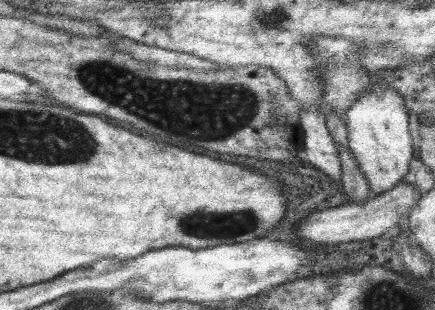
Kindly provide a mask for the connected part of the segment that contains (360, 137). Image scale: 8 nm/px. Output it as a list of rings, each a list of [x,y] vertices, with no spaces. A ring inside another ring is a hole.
[[[373,82],[369,92],[349,106],[346,112],[348,147],[369,184],[372,195],[392,190],[409,171],[411,160],[417,157],[412,146],[409,112],[404,99],[391,86]]]

